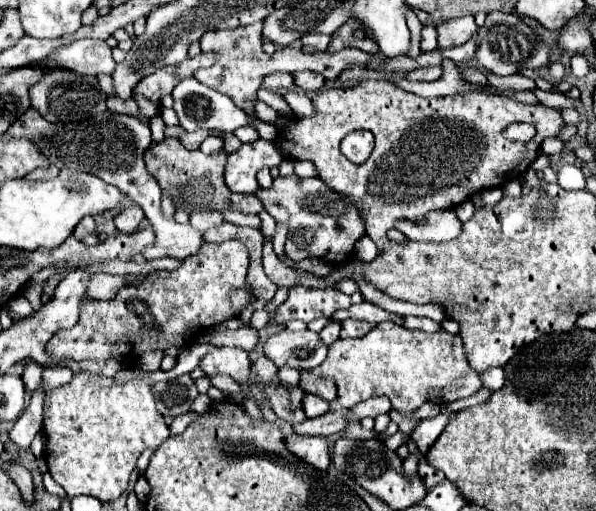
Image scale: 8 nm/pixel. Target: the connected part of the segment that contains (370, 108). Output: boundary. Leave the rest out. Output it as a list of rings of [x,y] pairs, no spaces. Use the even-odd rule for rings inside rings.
[[[364,79],[358,85],[348,89],[320,91],[312,101],[314,101],[316,113],[312,117],[294,119],[288,131],[280,131],[276,145],[290,159],[312,161],[318,169],[318,177],[326,181],[326,185],[354,199],[358,209],[362,209],[360,213],[366,225],[366,235],[376,243],[380,251],[388,243],[386,231],[394,229],[394,223],[398,219],[420,221],[428,211],[452,209],[462,201],[470,199],[476,191],[502,187],[508,181],[522,177],[526,169],[532,165],[532,161],[540,155],[542,141],[548,137],[558,137],[560,129],[566,125],[560,109],[552,109],[542,103],[524,105],[510,97],[490,95],[484,91],[472,91],[472,93],[454,95],[454,97],[424,99],[420,95],[414,95],[396,87],[390,81],[380,81],[380,79]],[[510,123],[534,125],[536,127],[534,139],[528,141],[526,145],[504,139],[502,131]],[[356,129],[368,129],[374,133],[374,139],[376,139],[372,155],[360,165],[354,165],[340,153],[340,137],[346,137]]]

